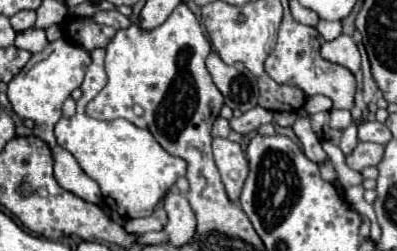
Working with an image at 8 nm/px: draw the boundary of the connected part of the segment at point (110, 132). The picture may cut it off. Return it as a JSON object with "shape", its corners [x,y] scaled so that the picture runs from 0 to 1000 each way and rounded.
{"shape":[[[264,195],[229,203],[234,251],[214,291],[204,339],[204,394],[194,402],[194,450],[179,474],[154,474],[139,498],[139,546],[154,586],[164,586],[204,657],[204,673],[249,729],[259,801],[310,873],[380,857],[395,809],[421,777],[451,705],[466,697],[471,649],[456,625],[426,618],[390,546],[320,474],[244,482],[214,458],[214,418],[270,339],[270,299],[259,275]]]}

